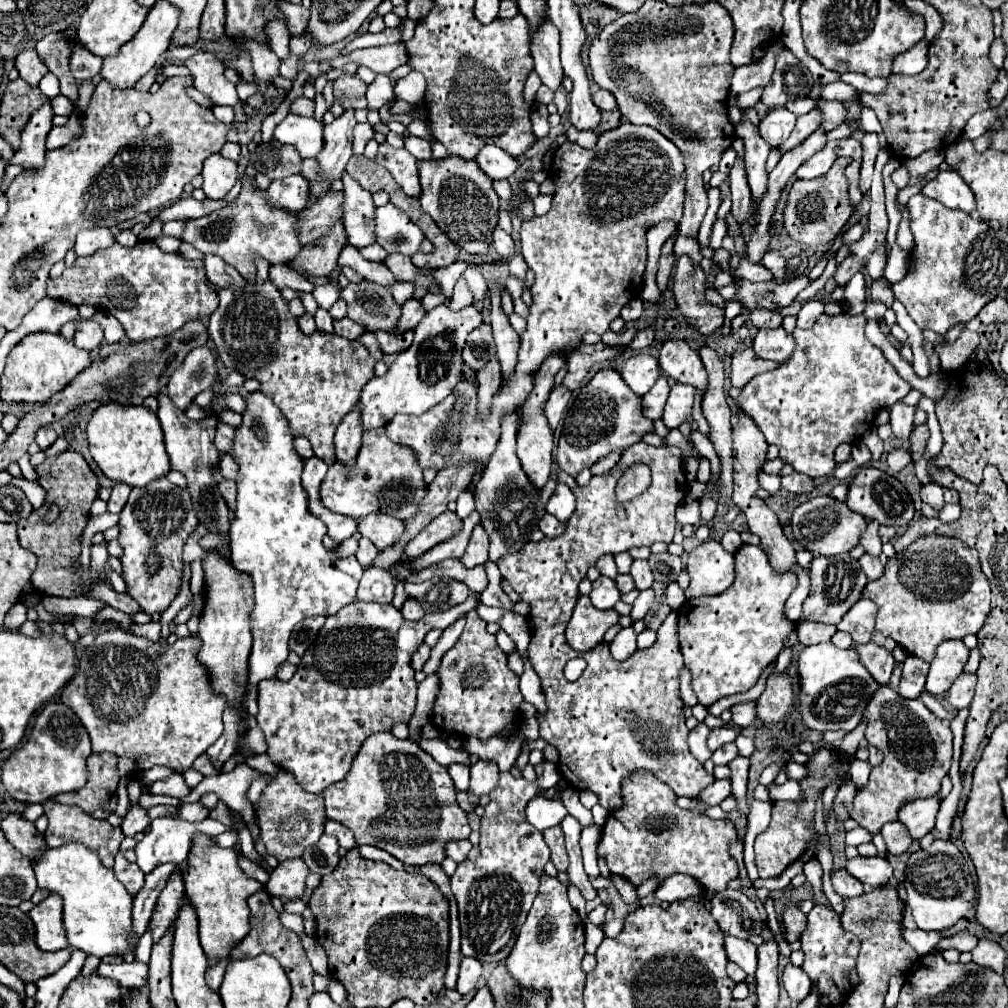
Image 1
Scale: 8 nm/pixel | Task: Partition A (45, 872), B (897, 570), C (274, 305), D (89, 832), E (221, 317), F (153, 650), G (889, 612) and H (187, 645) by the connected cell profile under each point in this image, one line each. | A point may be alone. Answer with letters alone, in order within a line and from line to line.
A
B G
C E
D
F H

